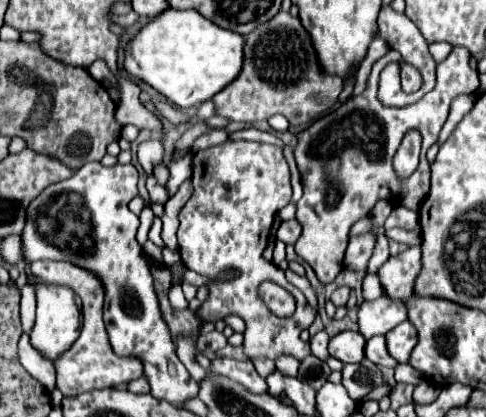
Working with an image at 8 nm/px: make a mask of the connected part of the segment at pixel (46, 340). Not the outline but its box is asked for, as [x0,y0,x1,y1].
[26,274,80,362]

